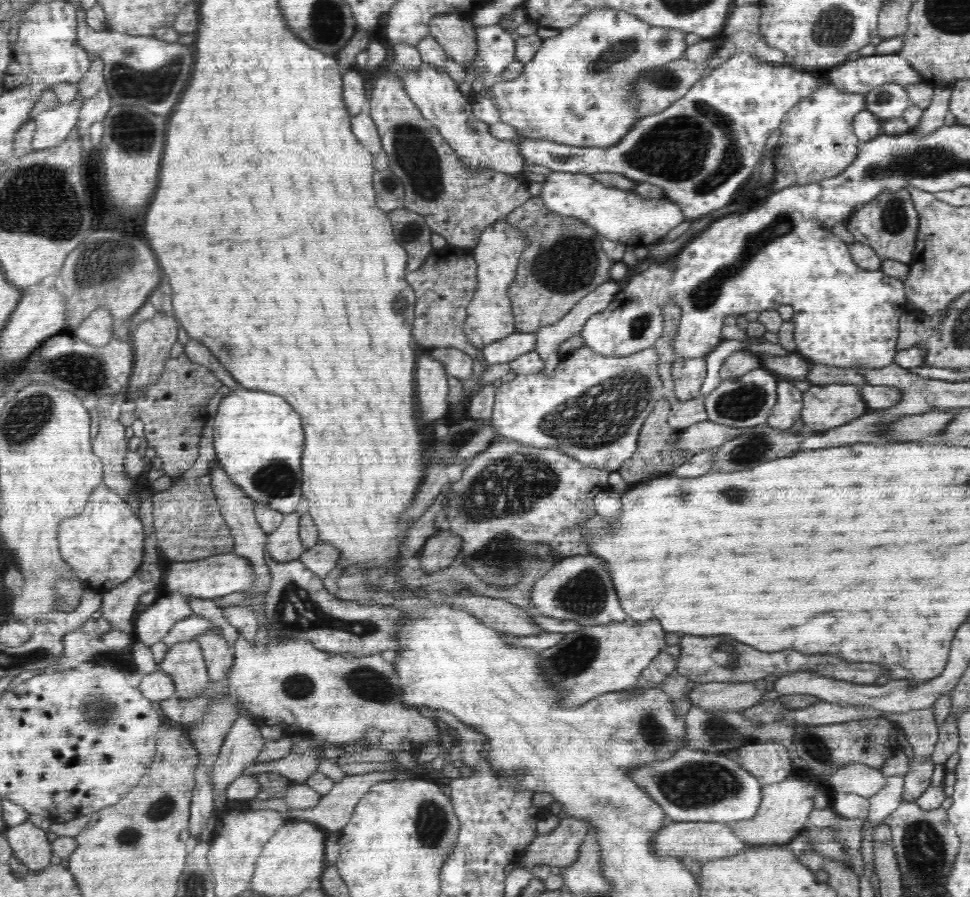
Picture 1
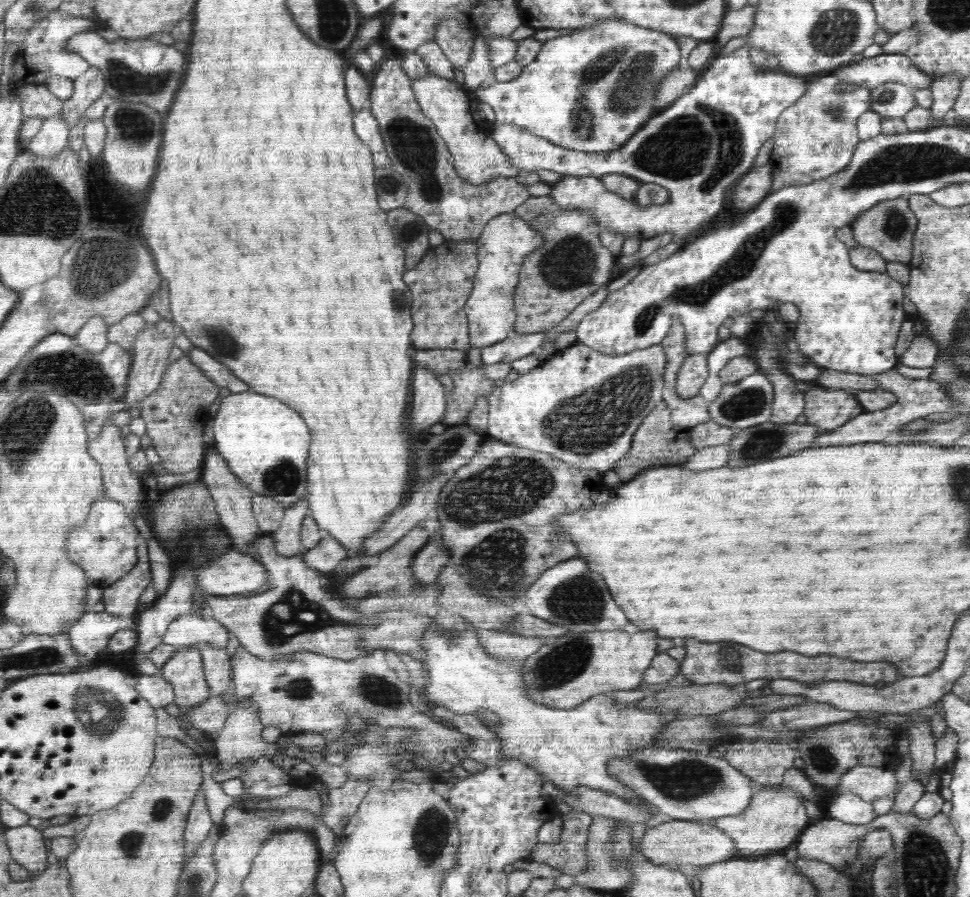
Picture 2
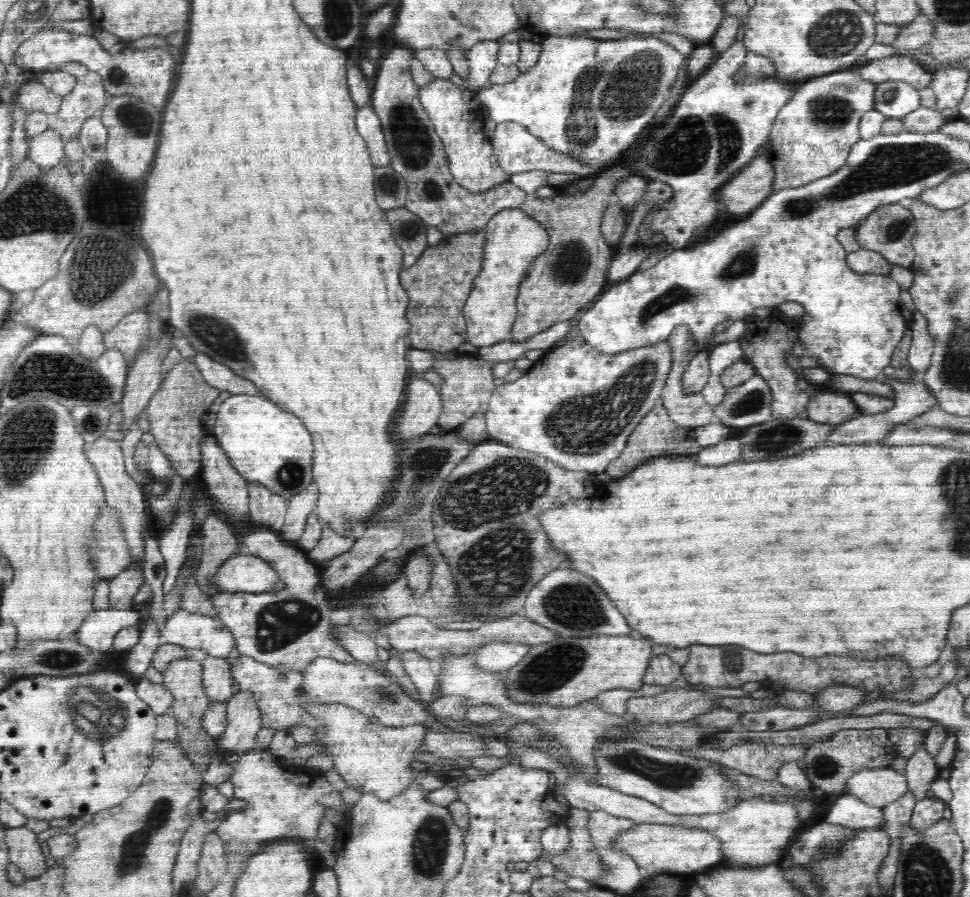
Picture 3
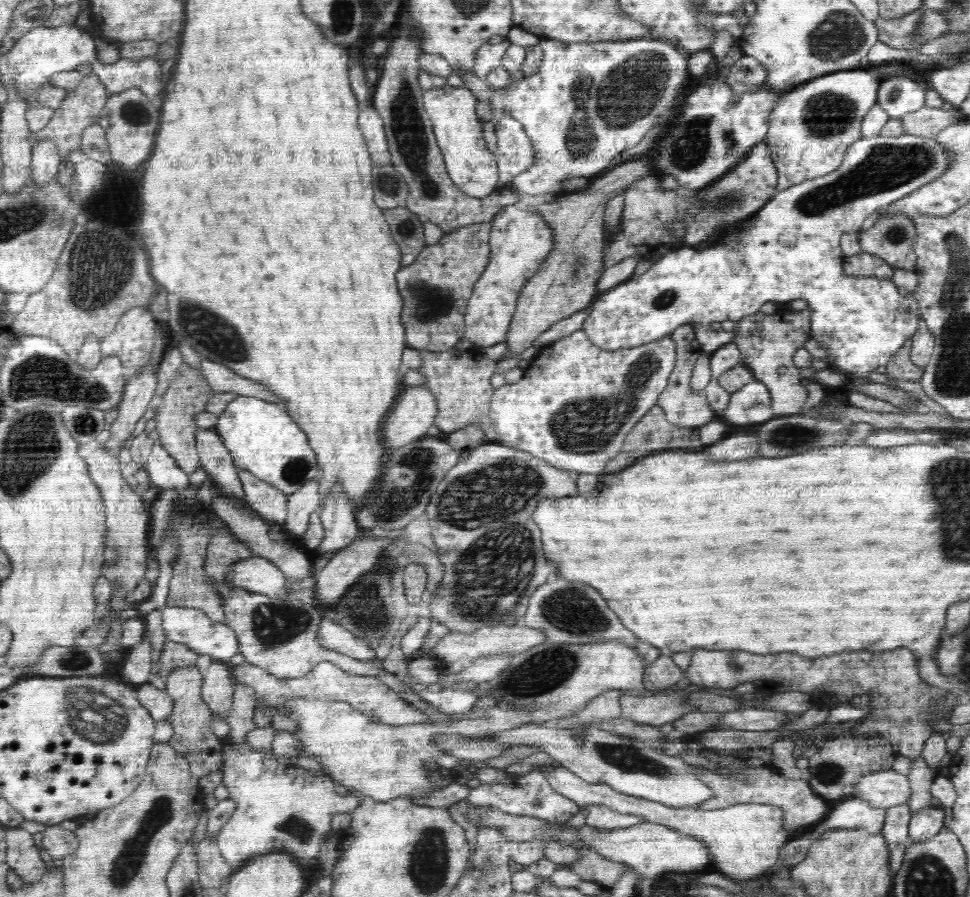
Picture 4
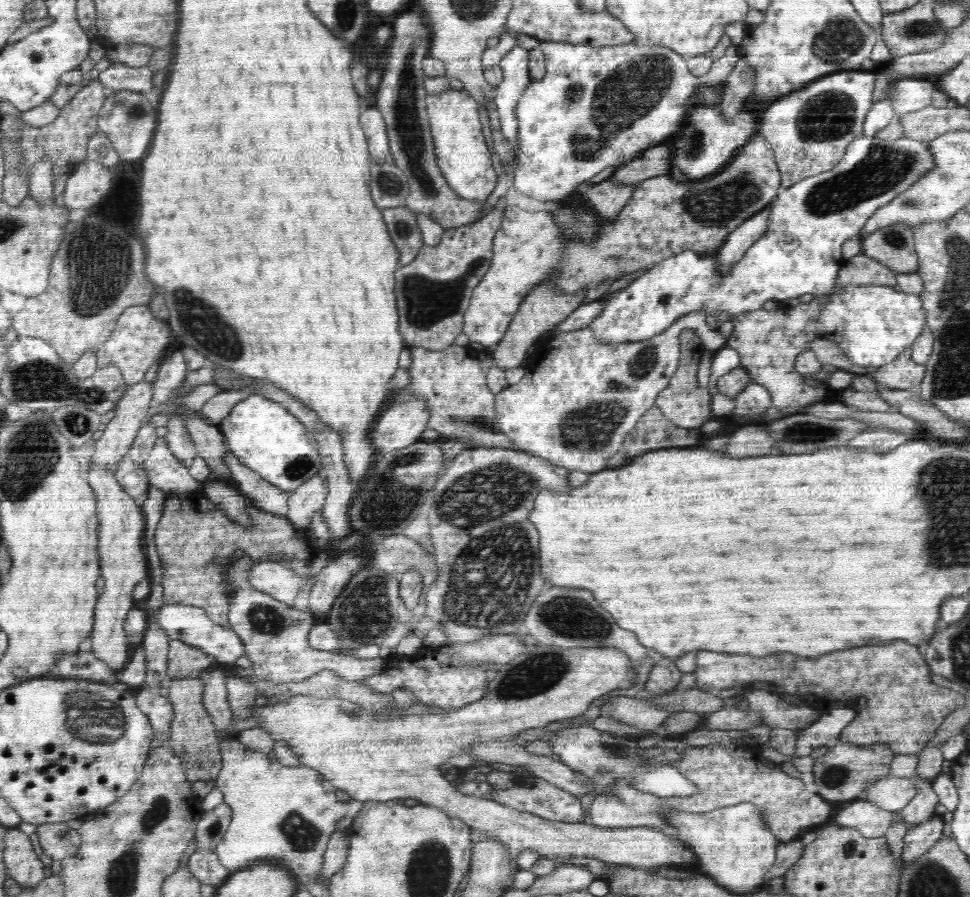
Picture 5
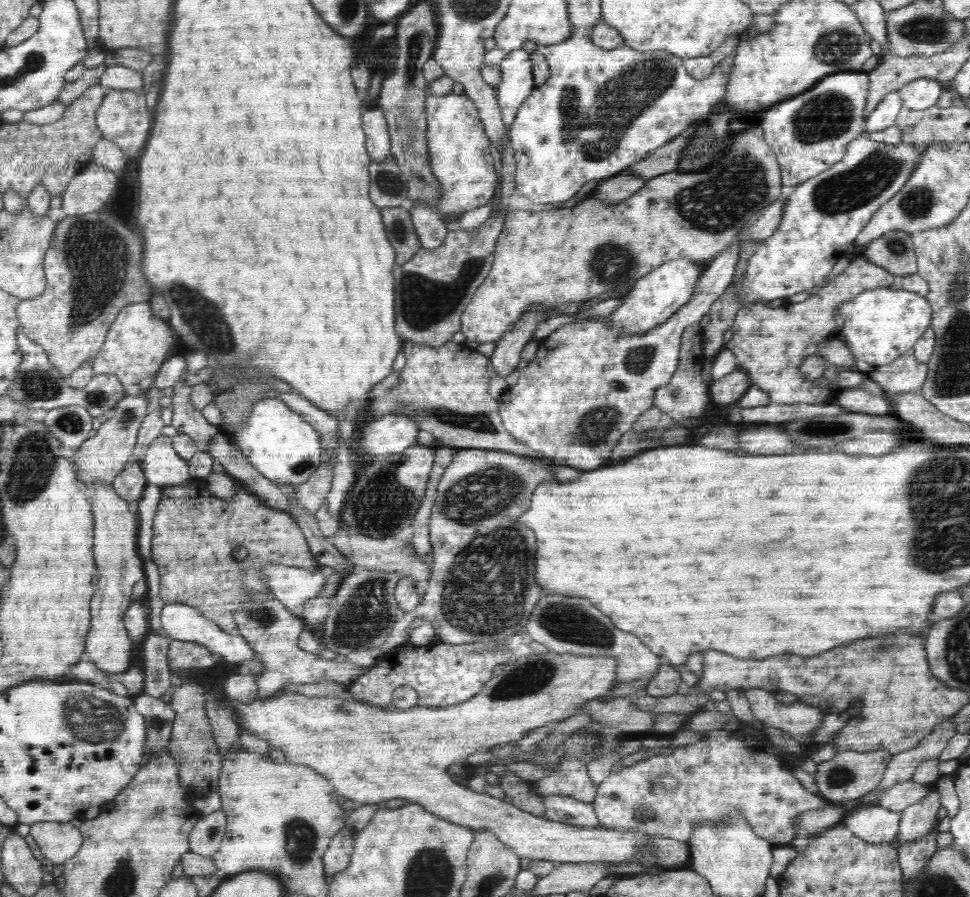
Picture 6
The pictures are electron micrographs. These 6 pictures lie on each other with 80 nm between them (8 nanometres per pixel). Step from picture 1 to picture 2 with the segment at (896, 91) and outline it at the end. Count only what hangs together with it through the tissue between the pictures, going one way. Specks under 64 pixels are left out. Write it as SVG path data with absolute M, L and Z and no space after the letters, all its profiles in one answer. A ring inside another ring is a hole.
M885 82L871 90L870 110L882 117L903 117L916 104L912 90L900 82Z

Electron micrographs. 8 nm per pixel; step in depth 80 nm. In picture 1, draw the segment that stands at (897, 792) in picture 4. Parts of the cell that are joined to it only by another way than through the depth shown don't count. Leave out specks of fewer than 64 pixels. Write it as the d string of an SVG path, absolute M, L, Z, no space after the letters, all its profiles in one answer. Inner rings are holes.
M850 762L840 766L839 770L829 777L828 785L835 791L854 793L870 798L872 794L884 788L889 777L880 769L866 766L862 763Z

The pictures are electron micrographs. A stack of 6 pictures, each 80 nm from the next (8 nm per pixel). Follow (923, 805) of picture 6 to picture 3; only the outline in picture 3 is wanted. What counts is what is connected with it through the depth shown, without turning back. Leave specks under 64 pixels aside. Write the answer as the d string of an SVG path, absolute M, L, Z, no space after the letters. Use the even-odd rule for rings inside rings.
M926 742L912 754L911 758L907 759L904 775L907 779L909 792L914 795L917 802L926 798L926 792L928 792L930 785L939 778L940 773L935 759L925 751L924 744Z

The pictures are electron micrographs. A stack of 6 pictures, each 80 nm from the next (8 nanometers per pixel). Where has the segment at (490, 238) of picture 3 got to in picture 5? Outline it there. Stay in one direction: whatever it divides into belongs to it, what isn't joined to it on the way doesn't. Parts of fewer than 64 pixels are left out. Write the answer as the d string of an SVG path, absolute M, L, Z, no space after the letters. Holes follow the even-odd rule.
M756 133L753 137L750 137L736 153L736 158L732 162L728 162L728 166L724 166L724 170L720 170L720 174L713 174L712 178L706 177L702 181L680 181L676 182L672 179L671 175L655 176L654 178L647 178L636 185L632 198L624 205L622 210L618 211L618 214L611 219L600 218L597 222L598 235L596 235L596 240L592 242L581 242L581 240L567 240L565 238L565 232L563 232L562 227L556 223L554 219L554 212L522 212L518 206L506 206L504 210L504 220L500 224L500 231L497 232L495 238L493 239L493 258L490 269L483 276L482 280L478 283L478 286L474 289L474 293L471 295L470 306L465 310L463 333L471 340L471 344L482 349L483 347L491 347L492 345L497 345L501 340L514 315L520 308L520 305L524 300L533 292L532 288L538 286L540 282L544 280L551 280L555 284L555 288L560 290L560 293L575 294L578 293L582 288L596 288L604 280L611 278L612 280L620 280L624 278L624 275L636 272L640 269L650 269L656 264L664 261L666 258L676 256L684 251L691 250L697 254L709 254L718 252L721 247L727 241L727 236L730 235L734 230L738 229L738 226L744 221L747 221L753 214L759 213L763 208L768 207L777 197L779 193L779 188L781 187L781 176L778 170L776 159L774 156L774 151L772 151L771 146L768 141L762 136L762 133Z

